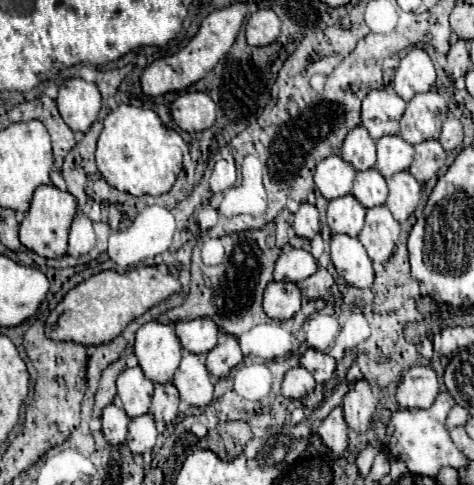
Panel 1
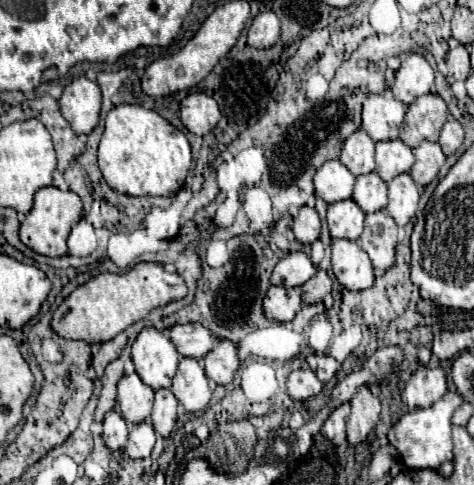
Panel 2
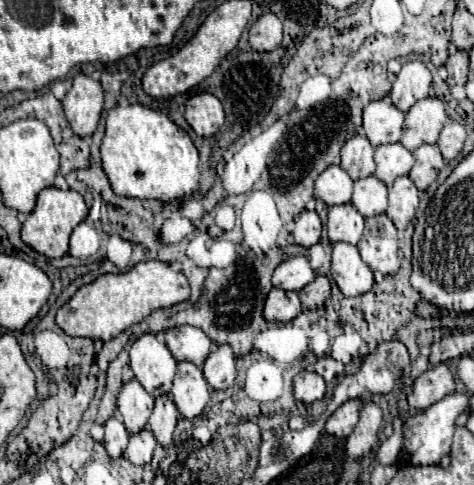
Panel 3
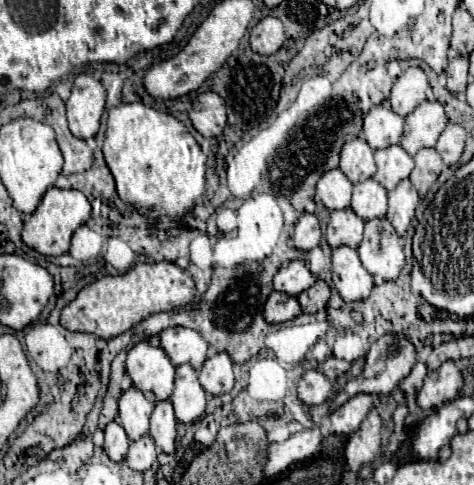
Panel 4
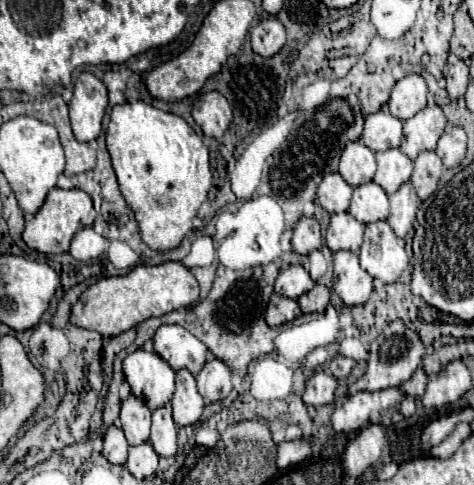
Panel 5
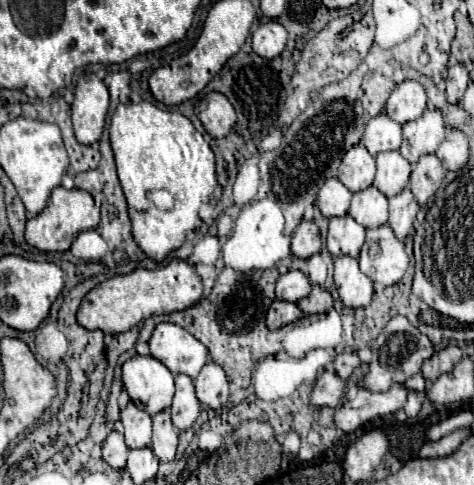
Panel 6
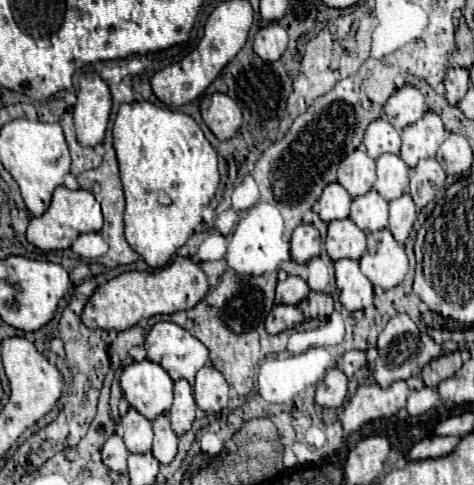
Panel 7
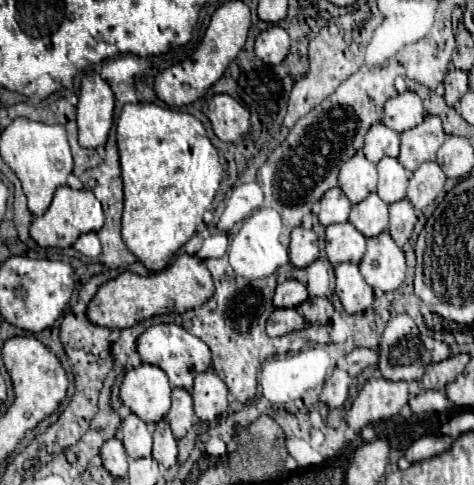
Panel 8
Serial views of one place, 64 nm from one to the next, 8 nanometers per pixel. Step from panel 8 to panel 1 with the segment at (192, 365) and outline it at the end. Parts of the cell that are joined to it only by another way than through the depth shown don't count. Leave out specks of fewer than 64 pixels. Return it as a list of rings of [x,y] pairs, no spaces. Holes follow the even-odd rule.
[[[204,316],[204,318],[176,322],[176,334],[188,352],[206,354],[218,344],[220,328],[212,318]]]

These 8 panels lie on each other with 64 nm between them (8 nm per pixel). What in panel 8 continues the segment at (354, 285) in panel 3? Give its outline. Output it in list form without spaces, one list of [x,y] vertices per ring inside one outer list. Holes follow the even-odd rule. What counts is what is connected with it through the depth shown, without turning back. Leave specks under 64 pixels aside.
[[[342,262],[334,268],[336,272],[336,294],[348,314],[364,312],[372,306],[374,292],[366,284],[358,266],[352,262]]]

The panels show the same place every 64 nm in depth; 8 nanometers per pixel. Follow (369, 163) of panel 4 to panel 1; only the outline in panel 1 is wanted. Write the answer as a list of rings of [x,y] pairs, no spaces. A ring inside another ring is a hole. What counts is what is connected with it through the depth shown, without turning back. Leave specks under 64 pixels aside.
[[[364,126],[348,132],[342,144],[342,158],[350,162],[354,170],[368,170],[376,164],[376,144]]]

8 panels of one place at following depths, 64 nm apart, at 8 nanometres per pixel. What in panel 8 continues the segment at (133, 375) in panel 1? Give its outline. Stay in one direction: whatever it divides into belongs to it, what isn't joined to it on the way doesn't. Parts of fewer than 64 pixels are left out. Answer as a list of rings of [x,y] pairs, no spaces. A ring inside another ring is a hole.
[[[130,414],[126,420],[122,420],[122,442],[132,458],[146,458],[152,450],[152,430],[150,426],[138,418],[136,414]]]

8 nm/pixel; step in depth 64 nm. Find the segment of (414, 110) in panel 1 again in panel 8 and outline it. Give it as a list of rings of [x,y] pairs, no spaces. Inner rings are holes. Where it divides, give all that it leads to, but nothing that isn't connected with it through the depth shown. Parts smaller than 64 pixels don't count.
[[[426,116],[422,124],[412,130],[402,132],[400,144],[400,164],[406,170],[416,170],[426,160],[436,160],[436,150],[442,146],[446,132],[438,116]]]

